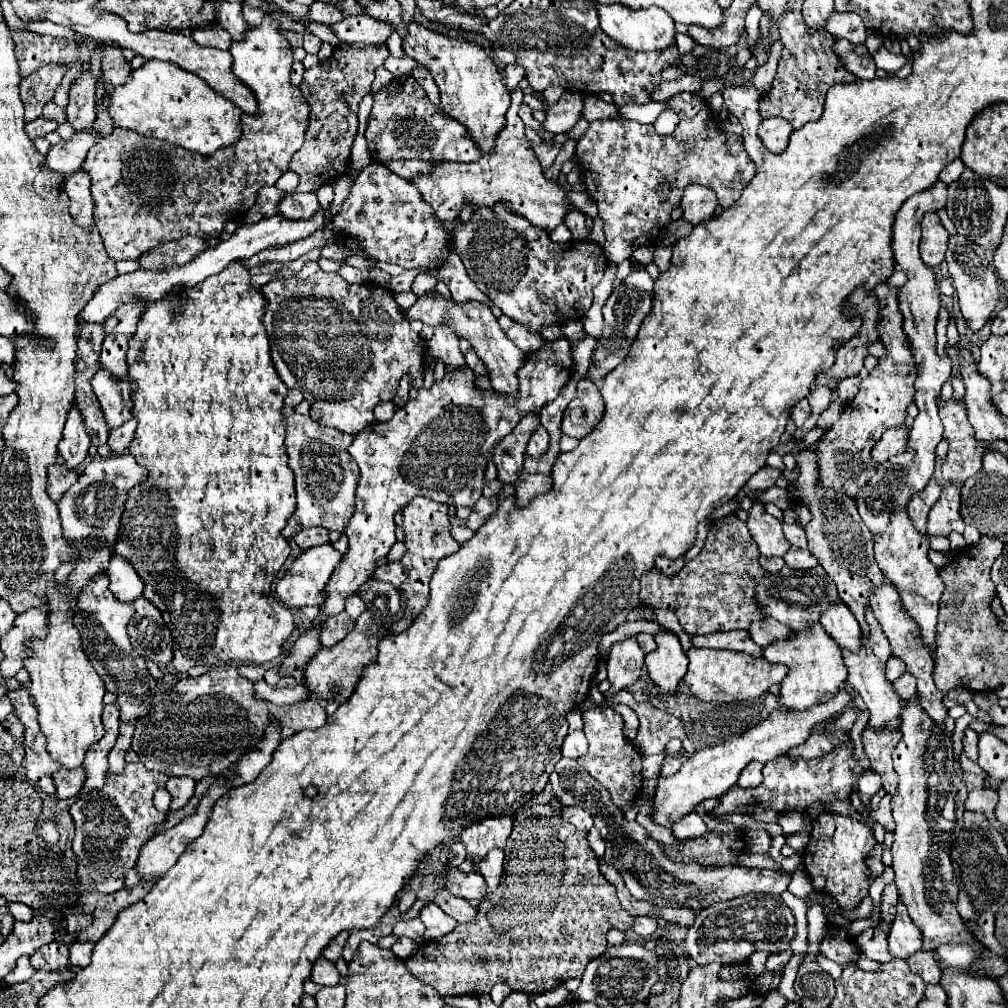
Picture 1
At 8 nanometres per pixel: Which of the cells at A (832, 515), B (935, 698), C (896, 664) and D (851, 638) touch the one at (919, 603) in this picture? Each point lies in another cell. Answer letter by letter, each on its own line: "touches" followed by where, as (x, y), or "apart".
A: touches (875, 557)
B: touches (908, 614)
C: apart
D: apart

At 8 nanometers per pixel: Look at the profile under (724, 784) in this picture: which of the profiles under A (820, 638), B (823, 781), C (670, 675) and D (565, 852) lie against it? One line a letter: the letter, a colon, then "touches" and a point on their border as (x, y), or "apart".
A: touches (816, 704)
B: touches (774, 758)
C: apart
D: apart

